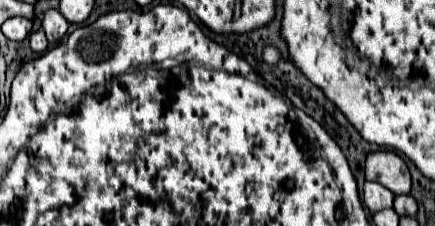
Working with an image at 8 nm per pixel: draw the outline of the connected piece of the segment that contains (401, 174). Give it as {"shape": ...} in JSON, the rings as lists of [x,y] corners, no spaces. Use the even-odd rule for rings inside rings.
{"shape":[[[374,152],[366,160],[366,180],[378,182],[394,194],[410,194],[410,172],[394,152]]]}

